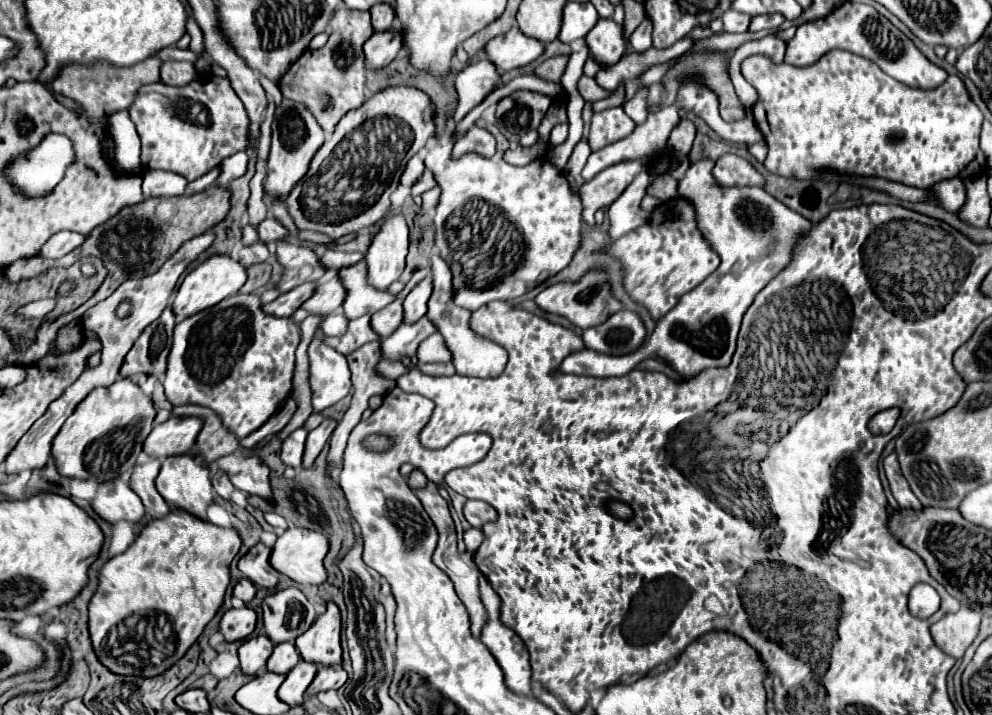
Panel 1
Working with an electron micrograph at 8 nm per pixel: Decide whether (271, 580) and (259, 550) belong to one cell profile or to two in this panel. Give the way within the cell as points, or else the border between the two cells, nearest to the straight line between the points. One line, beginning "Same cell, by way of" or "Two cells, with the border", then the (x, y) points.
Same cell, by way of (260, 571), (264, 555)

